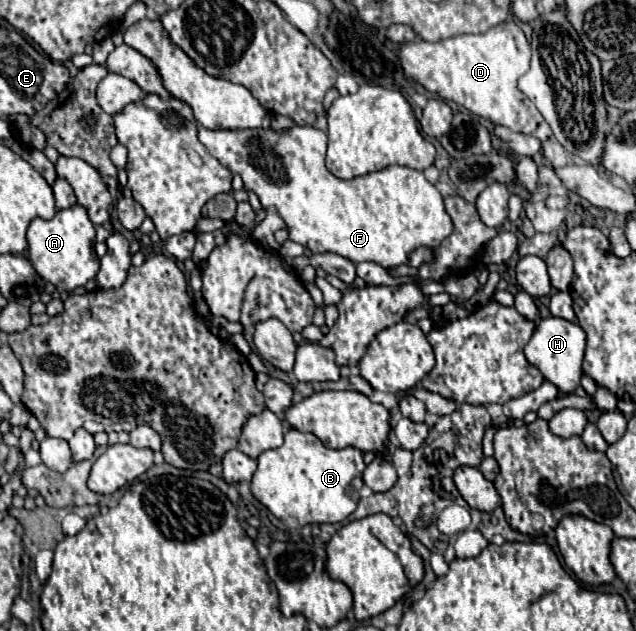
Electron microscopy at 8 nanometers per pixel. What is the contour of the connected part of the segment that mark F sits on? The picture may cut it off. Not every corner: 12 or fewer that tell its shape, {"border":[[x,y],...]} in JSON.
{"border":[[207,130],[199,140],[311,252],[393,268],[453,230],[423,172],[353,180],[327,134]]}

